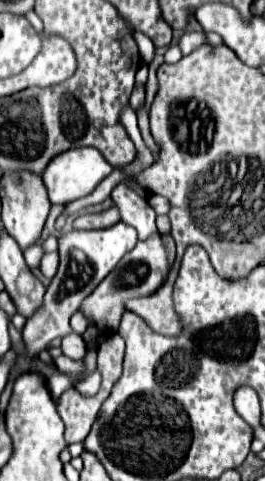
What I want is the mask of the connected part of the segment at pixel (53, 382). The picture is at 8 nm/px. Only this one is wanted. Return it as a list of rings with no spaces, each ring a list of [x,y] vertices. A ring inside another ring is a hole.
[[[52,376],[48,380],[48,390],[50,390],[50,394],[52,394],[54,400],[64,392],[64,388],[70,388],[70,386],[72,386],[72,382],[66,376]]]

